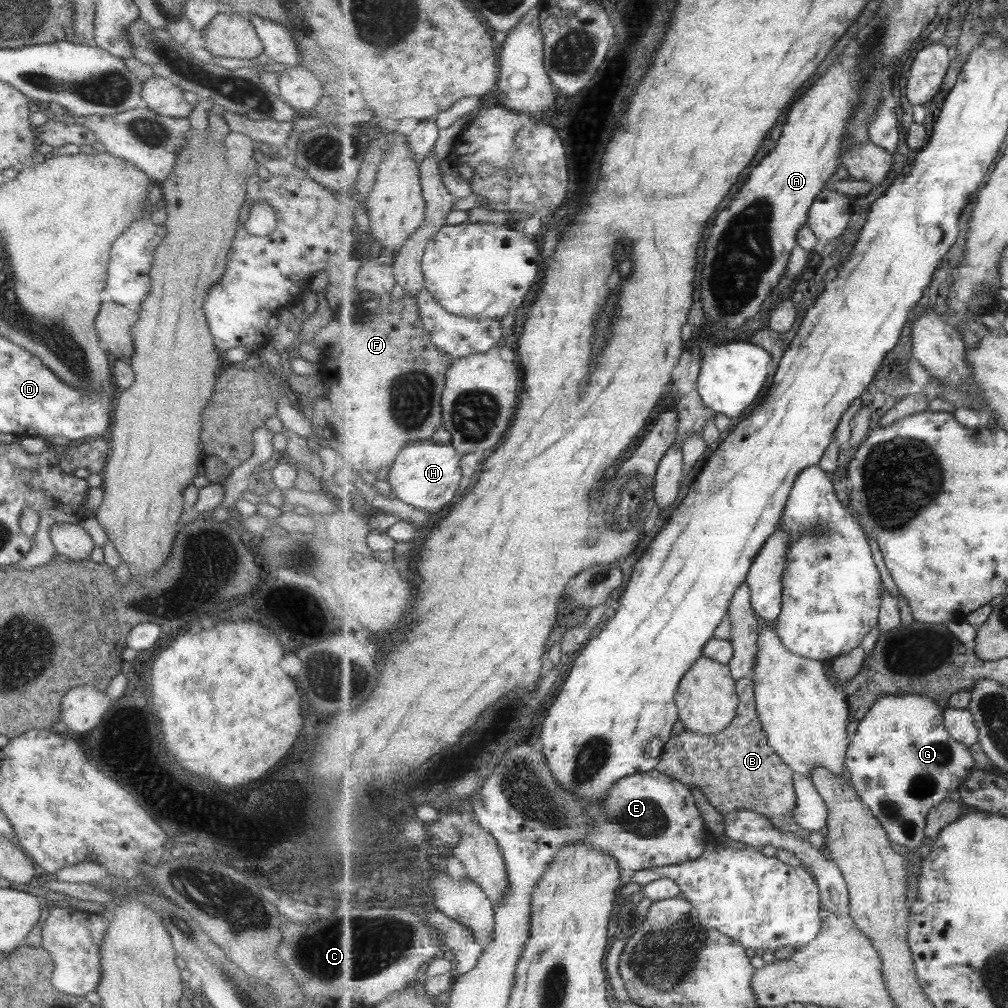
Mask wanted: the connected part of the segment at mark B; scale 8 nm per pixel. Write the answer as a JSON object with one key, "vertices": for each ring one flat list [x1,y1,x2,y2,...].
{"vertices":[[753,677,736,680,736,691,740,698,737,716,724,731,712,735,702,735,685,728,682,733,673,735,667,741,656,769,677,779,688,788,699,789,721,815,728,815,741,809,750,810,765,815,777,828,797,833,807,839,809,830,801,828,792,817,792,810,795,808,795,800,797,800,795,788,793,788,794,770,769,744,768,734,764,732,764,726,761,724,756,709]]}

